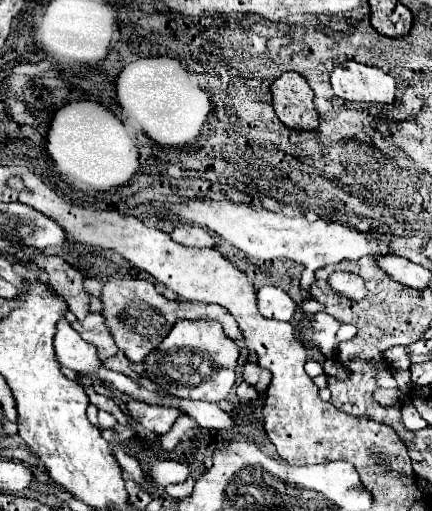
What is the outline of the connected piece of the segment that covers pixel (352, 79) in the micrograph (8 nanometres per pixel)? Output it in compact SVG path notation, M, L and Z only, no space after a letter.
M358 62L338 64L330 74L330 84L336 96L350 102L372 102L372 104L394 102L396 80L374 66Z

